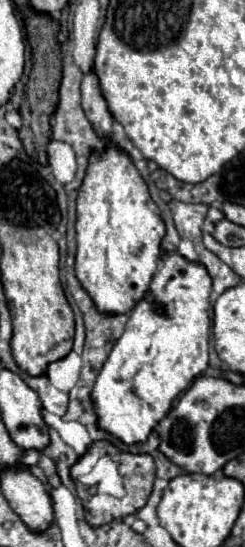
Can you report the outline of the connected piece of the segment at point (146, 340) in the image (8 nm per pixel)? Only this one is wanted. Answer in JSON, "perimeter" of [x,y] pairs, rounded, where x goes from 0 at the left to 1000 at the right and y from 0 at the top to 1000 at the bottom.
{"perimeter":[[[690,464],[633,497],[600,537],[527,570],[502,614],[469,625],[380,709],[404,782],[510,812],[592,808],[698,735],[853,669],[861,508],[820,479]]]}

